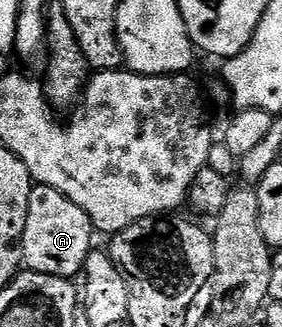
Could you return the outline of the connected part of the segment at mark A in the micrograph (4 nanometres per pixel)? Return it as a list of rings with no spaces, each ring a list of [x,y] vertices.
[[[33,185],[30,192],[30,204],[26,208],[26,228],[22,232],[20,241],[22,262],[27,269],[46,276],[75,279],[75,274],[79,275],[83,271],[88,255],[94,249],[92,234],[94,235],[94,227],[90,216],[86,216],[86,212],[82,212],[82,208],[78,208],[78,204],[74,204],[74,200],[66,200],[66,196],[62,196],[62,192],[49,186]]]

